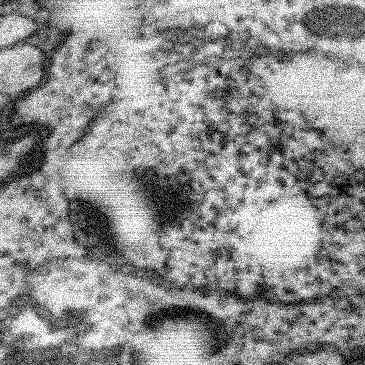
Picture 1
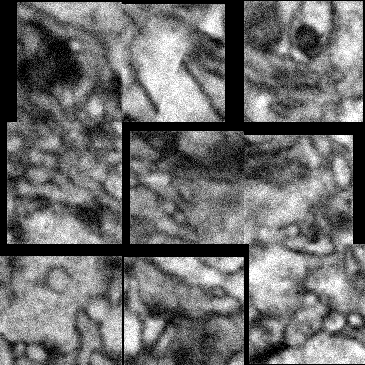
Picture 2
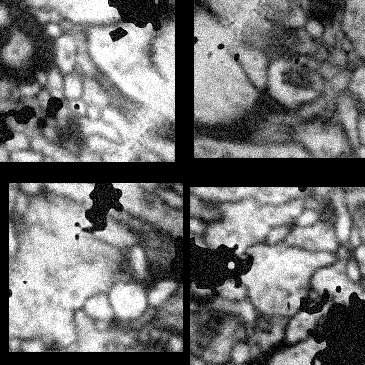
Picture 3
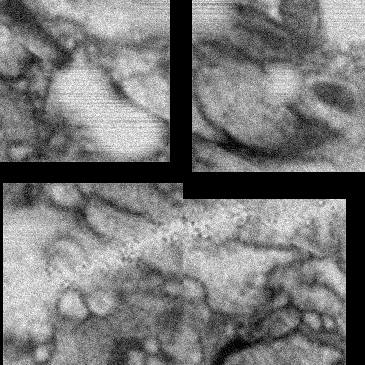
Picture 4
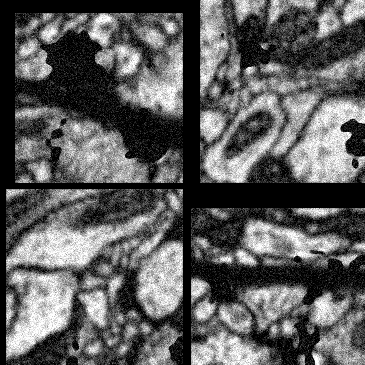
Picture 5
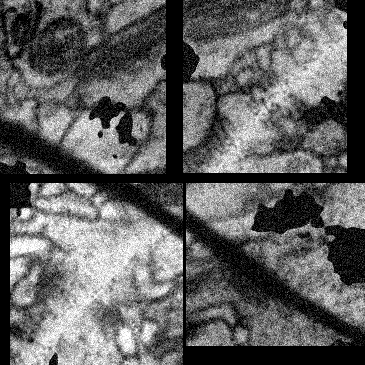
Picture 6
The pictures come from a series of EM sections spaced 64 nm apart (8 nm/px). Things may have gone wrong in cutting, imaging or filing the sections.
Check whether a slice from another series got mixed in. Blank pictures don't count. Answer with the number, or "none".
1

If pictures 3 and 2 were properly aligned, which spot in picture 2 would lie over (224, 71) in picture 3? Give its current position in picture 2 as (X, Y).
(197, 107)

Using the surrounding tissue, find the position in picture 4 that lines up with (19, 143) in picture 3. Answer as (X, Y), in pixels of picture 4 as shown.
(4, 136)

